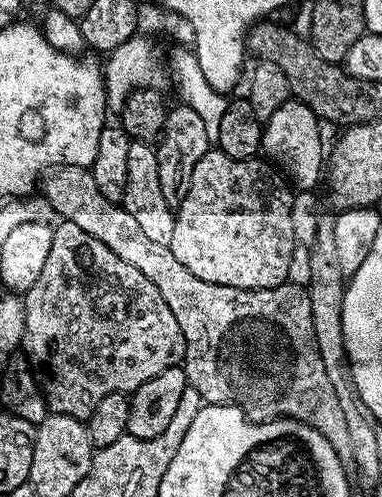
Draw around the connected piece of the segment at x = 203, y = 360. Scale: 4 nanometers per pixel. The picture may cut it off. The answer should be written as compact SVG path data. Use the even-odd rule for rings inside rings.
M64 164L47 171L40 184L40 192L48 198L48 202L52 202L55 217L72 222L84 230L84 234L92 234L104 242L112 254L136 266L136 270L140 270L140 274L144 274L144 278L148 278L148 282L160 290L160 298L168 302L184 334L186 383L198 391L203 402L232 404L255 422L279 418L299 420L320 430L320 434L332 442L341 460L350 460L348 425L344 410L340 410L340 398L336 398L336 390L332 390L328 370L324 370L324 358L320 358L320 350L316 346L316 334L312 330L312 306L305 287L287 282L275 288L233 288L196 278L196 274L176 262L169 244L152 242L152 238L140 231L136 218L132 218L132 214L128 214L121 203L100 194L90 168Z

